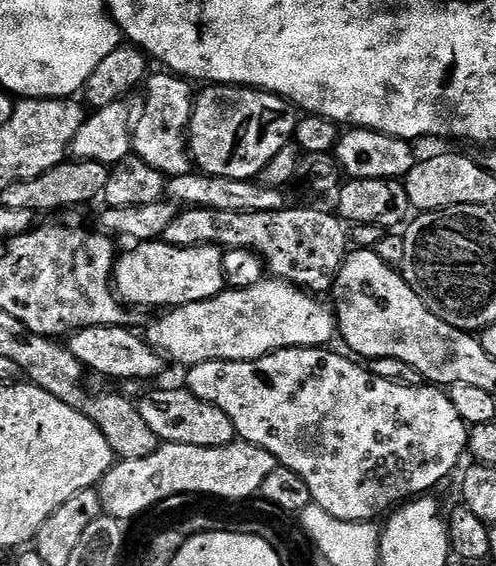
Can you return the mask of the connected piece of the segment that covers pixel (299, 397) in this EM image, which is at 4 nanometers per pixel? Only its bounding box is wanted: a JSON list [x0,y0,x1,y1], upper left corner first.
[185,347,469,523]

